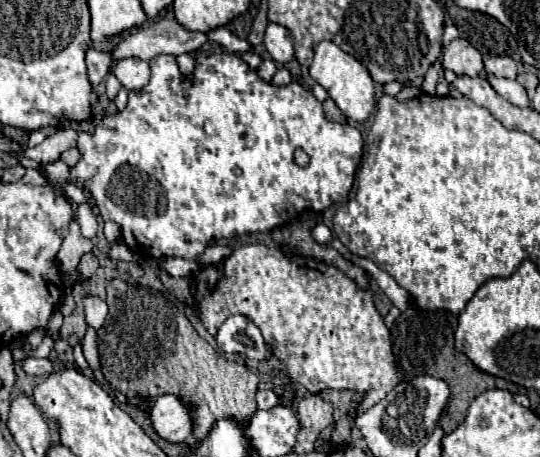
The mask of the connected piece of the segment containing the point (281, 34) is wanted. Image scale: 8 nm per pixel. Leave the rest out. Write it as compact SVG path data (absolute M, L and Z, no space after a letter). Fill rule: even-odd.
M276 23L268 25L264 45L266 45L266 51L272 55L272 59L278 63L288 63L290 59L294 59L292 35L282 25L276 25Z

